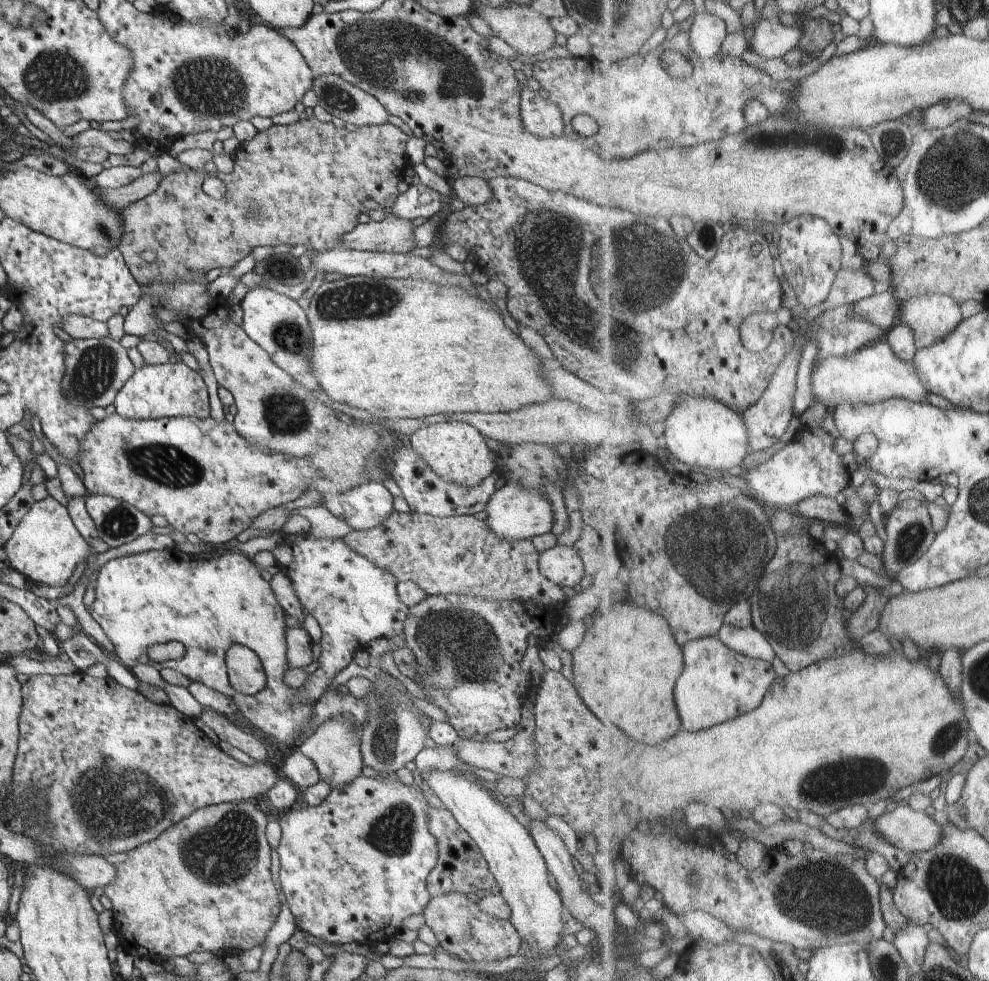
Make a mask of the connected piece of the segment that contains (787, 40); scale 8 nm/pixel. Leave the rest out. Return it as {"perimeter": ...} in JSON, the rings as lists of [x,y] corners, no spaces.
{"perimeter":[[[761,19],[755,23],[751,48],[765,58],[780,58],[798,48],[804,38],[802,28],[788,27],[780,19]]]}

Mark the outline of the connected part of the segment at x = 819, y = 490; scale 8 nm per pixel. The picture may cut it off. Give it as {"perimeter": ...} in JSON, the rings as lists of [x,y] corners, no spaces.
{"perimeter":[[[822,427],[803,428],[789,443],[788,448],[784,448],[762,466],[741,473],[741,477],[748,479],[748,484],[751,484],[750,494],[771,508],[793,508],[796,504],[820,494],[838,498],[840,492],[844,492],[851,485],[853,474],[844,462],[844,455],[838,452],[836,444],[836,438]]]}

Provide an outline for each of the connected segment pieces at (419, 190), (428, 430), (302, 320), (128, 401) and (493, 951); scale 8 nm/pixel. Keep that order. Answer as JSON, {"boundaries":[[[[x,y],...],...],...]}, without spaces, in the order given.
{"boundaries":[[[[418,183],[406,192],[400,193],[389,214],[404,220],[414,220],[418,216],[430,218],[434,214],[443,214],[442,196],[438,191]]],[[[448,420],[425,425],[405,440],[440,478],[460,486],[478,486],[497,469],[495,453],[486,444],[484,435],[466,422]]],[[[264,287],[250,289],[239,303],[243,312],[242,330],[254,341],[259,344],[268,354],[270,358],[280,368],[283,368],[290,376],[298,376],[298,374],[310,374],[312,370],[312,331],[308,324],[306,310],[298,305],[298,301],[281,294],[277,291]]],[[[181,362],[144,365],[124,383],[114,399],[116,413],[132,420],[161,419],[168,417],[210,417],[208,391],[200,373]]],[[[460,893],[434,896],[423,914],[426,926],[434,932],[442,950],[464,962],[492,962],[520,954],[522,940],[509,920],[498,920]]]]}

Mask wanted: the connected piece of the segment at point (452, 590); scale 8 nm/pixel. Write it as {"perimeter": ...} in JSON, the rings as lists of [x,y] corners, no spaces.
{"perimeter":[[[392,512],[388,520],[372,530],[352,531],[342,538],[354,552],[368,558],[376,566],[394,574],[397,581],[412,581],[417,584],[426,596],[464,595],[482,597],[488,600],[514,601],[525,600],[557,604],[564,601],[562,589],[540,574],[539,552],[531,540],[508,542],[504,538],[496,538],[485,520],[478,520],[474,515],[452,515],[435,517],[429,514]]]}

